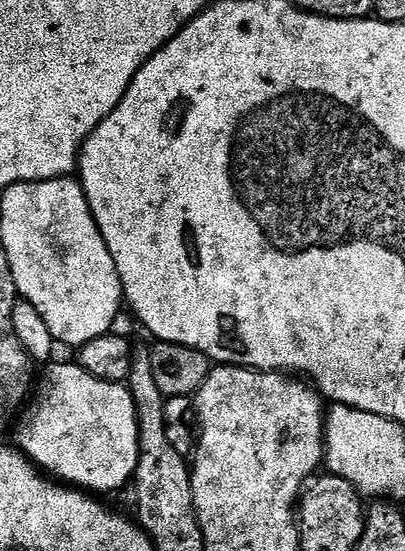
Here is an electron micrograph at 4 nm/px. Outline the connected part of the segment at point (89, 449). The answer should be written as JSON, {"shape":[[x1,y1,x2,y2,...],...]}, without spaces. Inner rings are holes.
{"shape":[[48,362,42,368,43,376,40,379,38,376,37,386,33,391,31,411,24,410,18,420,19,450,40,471,70,486,88,493,121,490,126,483,128,486,134,480,139,460,139,422,130,390,124,384,101,381,93,377,84,367,80,367,78,362,55,362]]}

